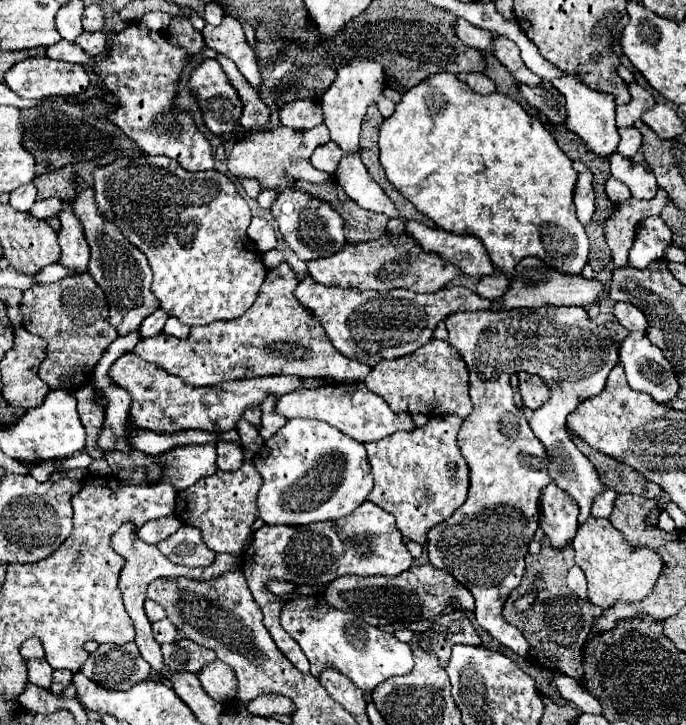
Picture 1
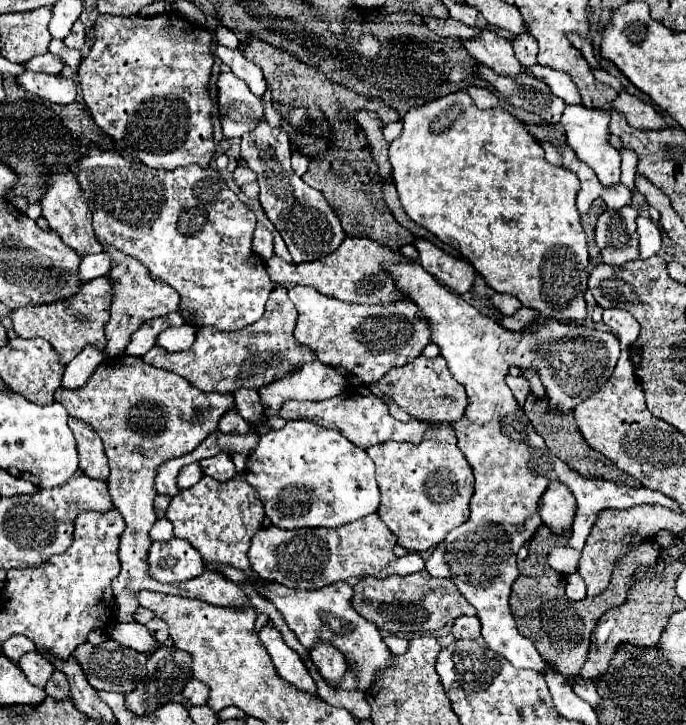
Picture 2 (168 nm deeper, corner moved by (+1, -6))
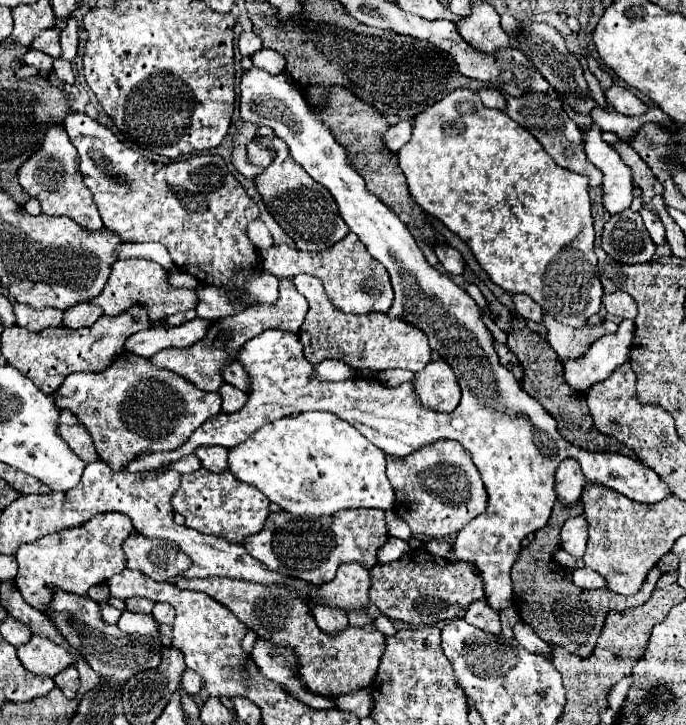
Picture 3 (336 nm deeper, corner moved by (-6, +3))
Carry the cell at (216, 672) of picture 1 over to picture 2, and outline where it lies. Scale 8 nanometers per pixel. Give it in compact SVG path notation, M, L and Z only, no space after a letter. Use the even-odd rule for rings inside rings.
M190 680L184 690L182 690L182 704L184 706L198 706L198 704L206 704L208 700L208 688L206 684L198 682L198 680Z

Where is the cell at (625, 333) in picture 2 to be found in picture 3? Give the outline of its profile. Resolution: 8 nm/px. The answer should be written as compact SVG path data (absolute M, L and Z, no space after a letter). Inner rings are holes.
M623 291L603 295L603 305L605 305L607 313L617 315L621 319L635 321L635 317L637 317L637 303L635 303L635 299L631 295L623 293Z

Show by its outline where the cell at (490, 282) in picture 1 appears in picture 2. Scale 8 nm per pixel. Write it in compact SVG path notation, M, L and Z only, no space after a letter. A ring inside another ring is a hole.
M494 292L494 296L492 296L490 300L492 300L492 304L494 304L504 316L512 316L512 314L516 314L516 312L522 308L520 300L514 298L514 296L510 296L510 294L498 294L498 292Z

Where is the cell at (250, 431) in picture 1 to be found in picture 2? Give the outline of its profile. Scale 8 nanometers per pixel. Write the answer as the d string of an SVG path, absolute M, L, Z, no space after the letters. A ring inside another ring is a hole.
M230 410L220 418L218 430L224 434L246 434L250 430L250 424L238 414L238 410Z

